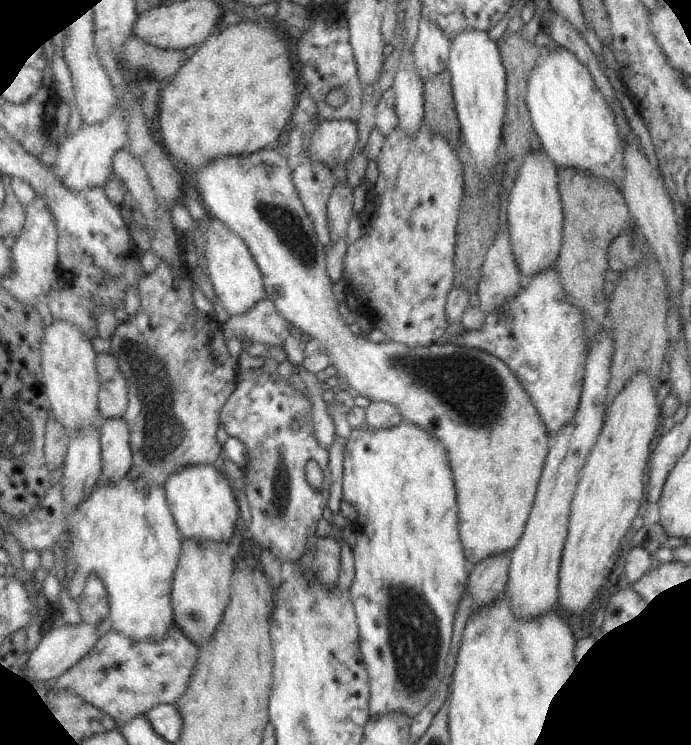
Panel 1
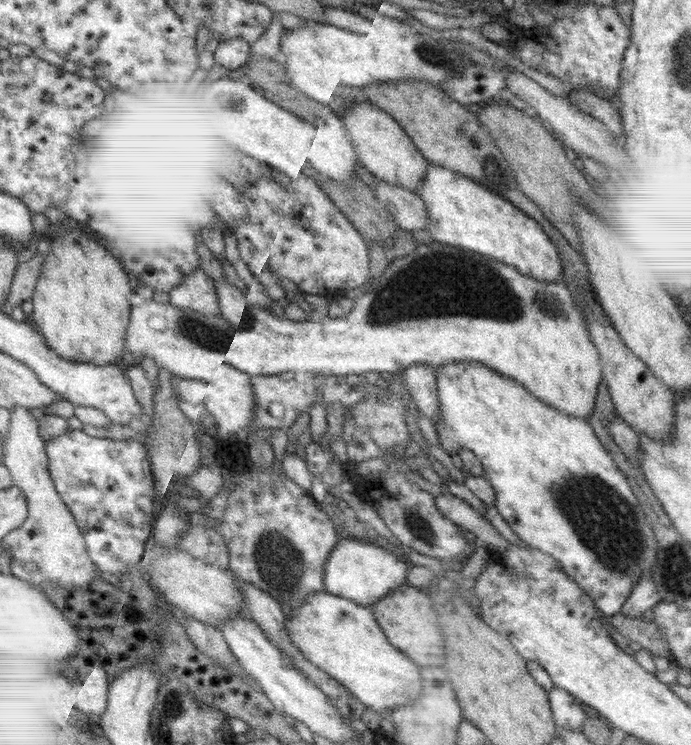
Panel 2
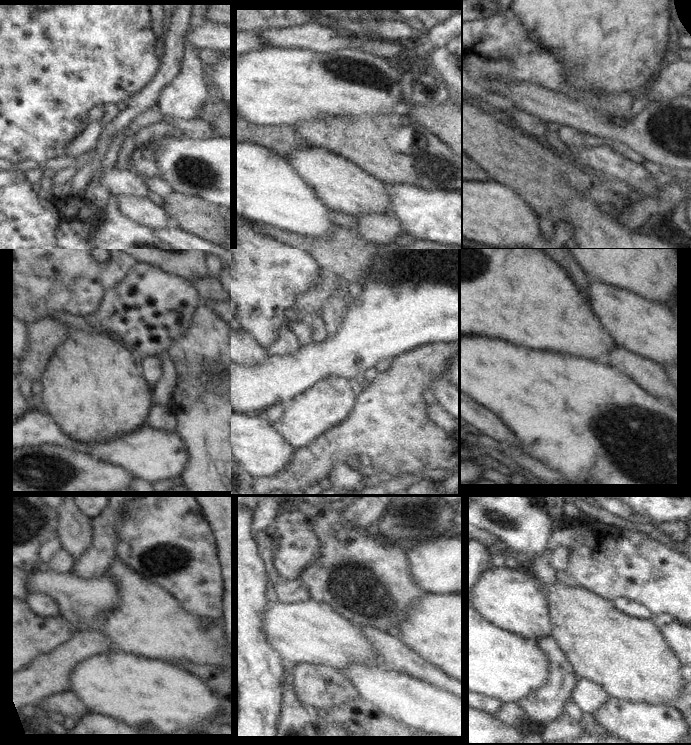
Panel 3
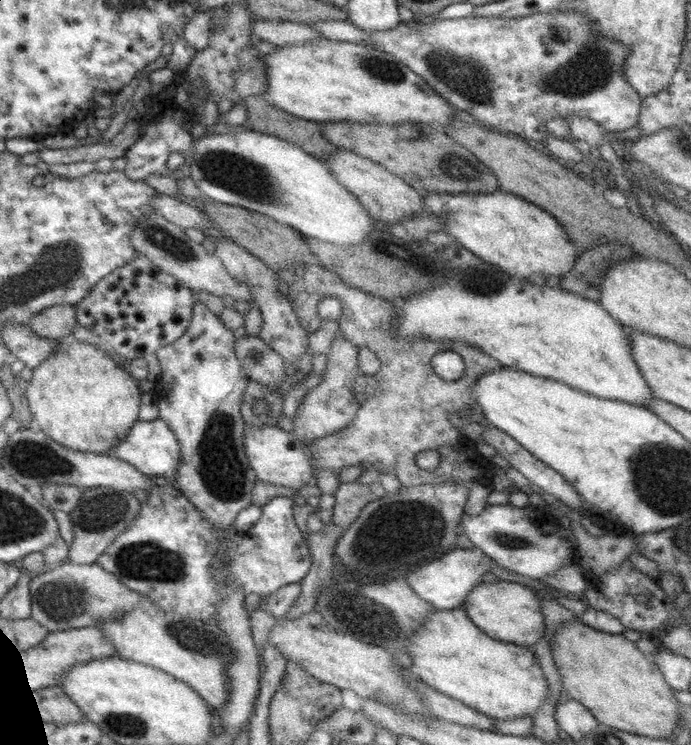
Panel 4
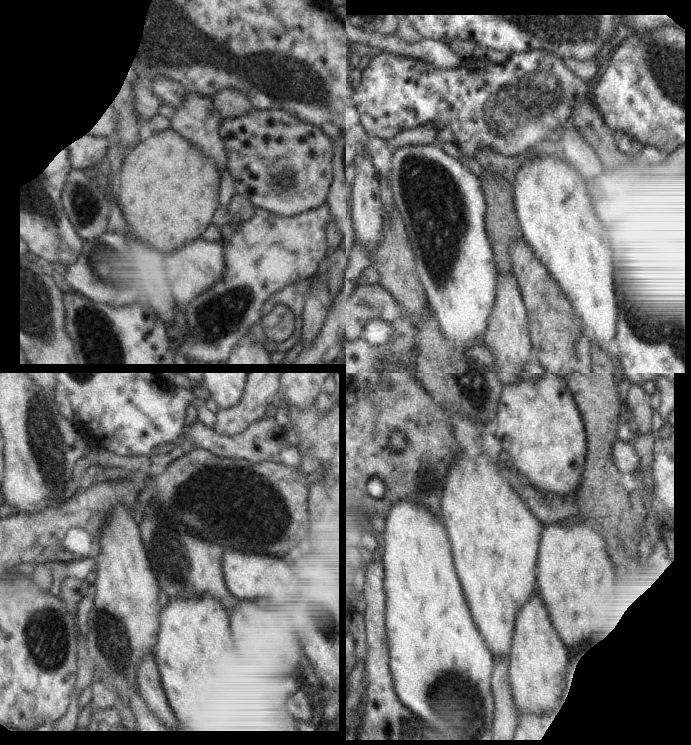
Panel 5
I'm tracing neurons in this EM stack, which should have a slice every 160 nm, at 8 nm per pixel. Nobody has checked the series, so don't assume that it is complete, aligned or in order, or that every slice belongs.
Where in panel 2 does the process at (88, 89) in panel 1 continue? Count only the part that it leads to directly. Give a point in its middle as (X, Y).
(10, 383)

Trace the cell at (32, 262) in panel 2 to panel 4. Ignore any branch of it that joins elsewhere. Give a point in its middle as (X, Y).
(54, 324)

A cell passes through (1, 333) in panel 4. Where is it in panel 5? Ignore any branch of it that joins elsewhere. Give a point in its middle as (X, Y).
(196, 120)

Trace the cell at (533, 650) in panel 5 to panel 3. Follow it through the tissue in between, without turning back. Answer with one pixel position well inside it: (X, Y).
(651, 330)

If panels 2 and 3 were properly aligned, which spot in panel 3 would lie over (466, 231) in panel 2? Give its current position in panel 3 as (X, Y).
(419, 222)

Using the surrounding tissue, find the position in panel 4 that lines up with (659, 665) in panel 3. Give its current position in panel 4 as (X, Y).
(636, 683)

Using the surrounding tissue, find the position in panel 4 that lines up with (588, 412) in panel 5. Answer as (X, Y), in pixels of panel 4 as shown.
(546, 200)

